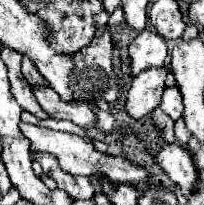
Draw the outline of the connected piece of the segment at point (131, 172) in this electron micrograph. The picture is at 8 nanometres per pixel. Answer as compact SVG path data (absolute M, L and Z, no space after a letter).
M19 122L19 130L31 142L31 152L45 152L45 154L49 152L51 156L57 158L57 162L59 162L59 166L61 166L63 172L69 172L73 176L101 174L107 180L117 182L117 184L137 184L139 180L141 182L147 182L147 170L133 166L127 158L115 158L115 156L97 152L89 140L85 140L85 138L77 136L77 134L55 132L55 130L41 128L41 126L33 126L33 124L25 124L25 122Z

